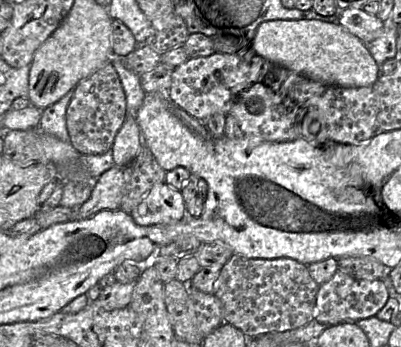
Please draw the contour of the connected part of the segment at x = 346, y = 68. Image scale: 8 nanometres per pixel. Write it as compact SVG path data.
M280 19L264 23L252 47L261 57L281 63L320 82L340 87L372 86L381 69L368 47L339 23Z

